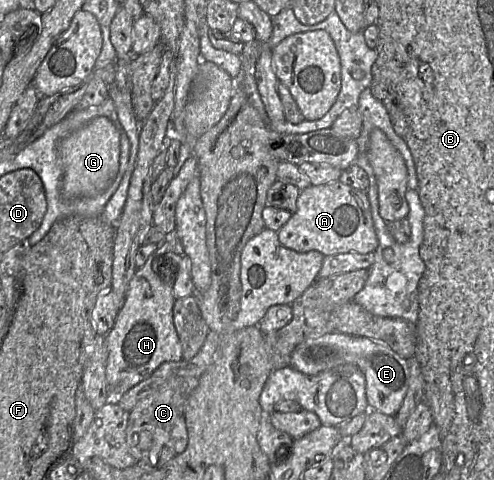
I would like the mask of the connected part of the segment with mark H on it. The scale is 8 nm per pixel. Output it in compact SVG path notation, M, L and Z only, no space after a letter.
M176 230L173 234L167 235L167 238L158 246L158 251L155 255L151 254L145 264L135 272L129 283L115 325L105 335L108 349L106 380L114 397L127 392L138 383L146 380L161 364L183 359L182 344L173 321L173 307L176 300L174 285L178 276L179 263L168 257L158 264L158 261L164 258L163 256L167 253L184 255L182 243L176 236Z

